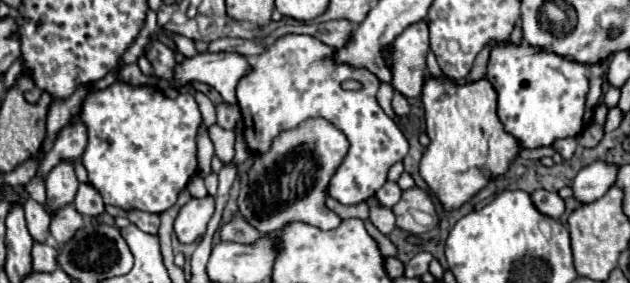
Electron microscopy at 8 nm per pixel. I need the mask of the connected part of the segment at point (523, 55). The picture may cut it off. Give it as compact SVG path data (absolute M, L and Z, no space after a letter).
M504 41L490 51L486 77L498 91L498 117L520 147L548 147L560 137L574 137L580 133L584 99L588 93L586 67L582 63L552 55L552 51L540 51L540 47Z

